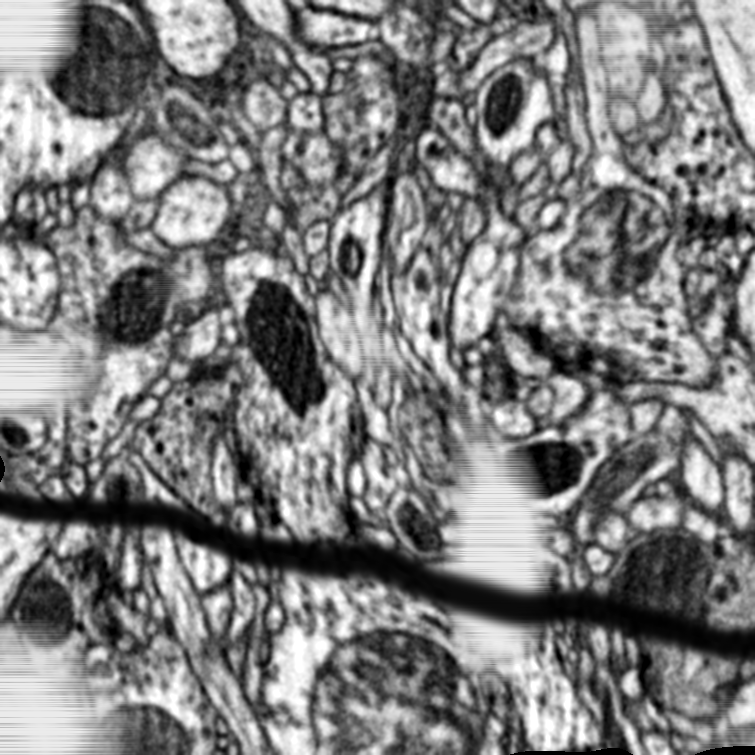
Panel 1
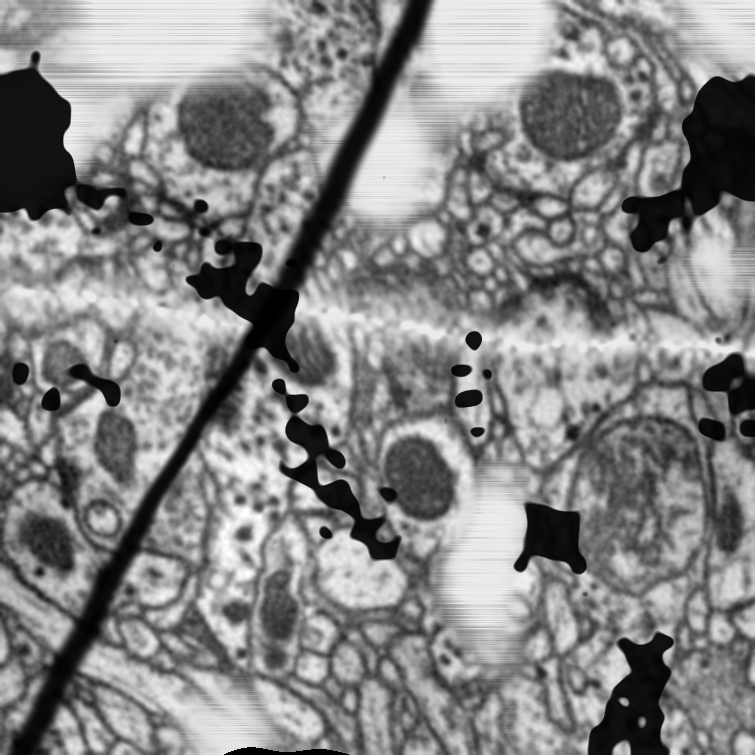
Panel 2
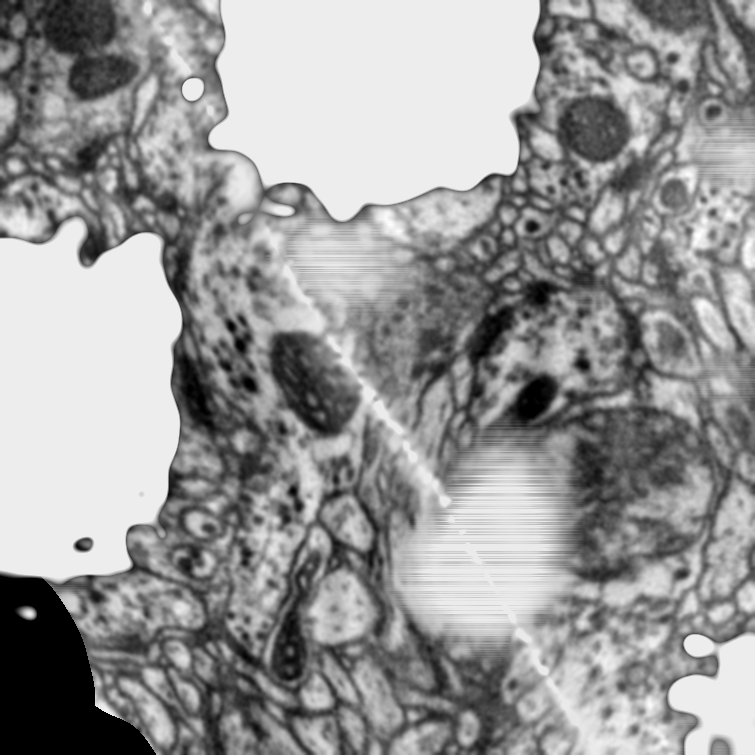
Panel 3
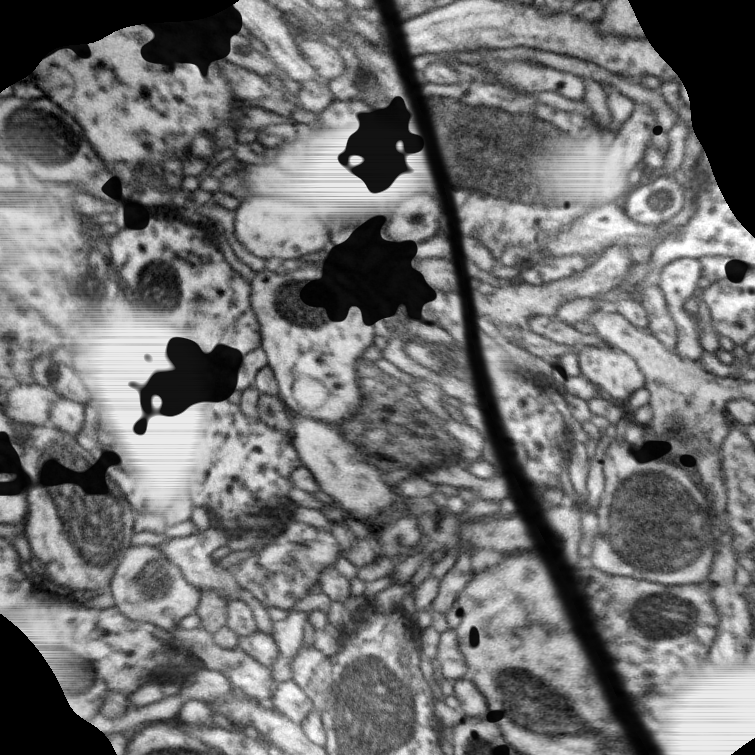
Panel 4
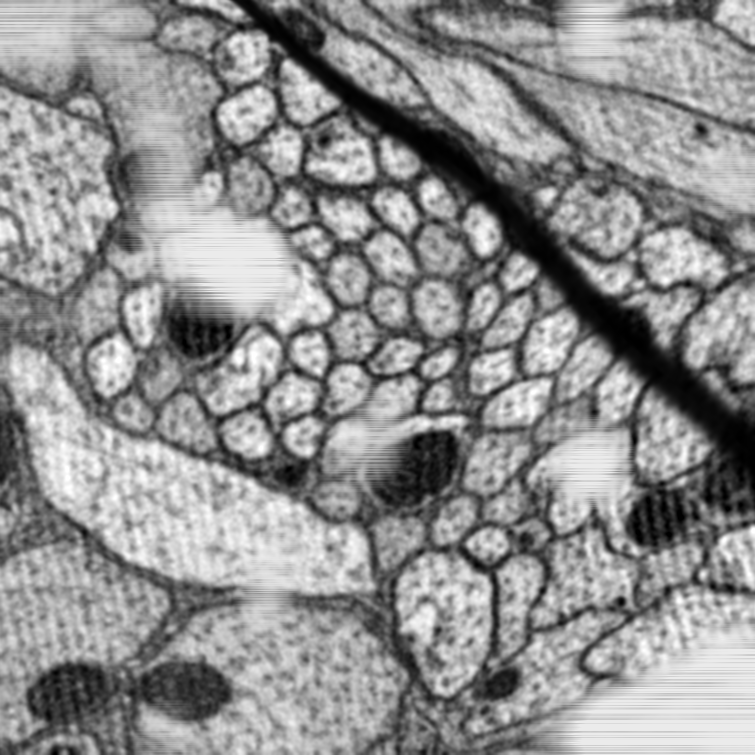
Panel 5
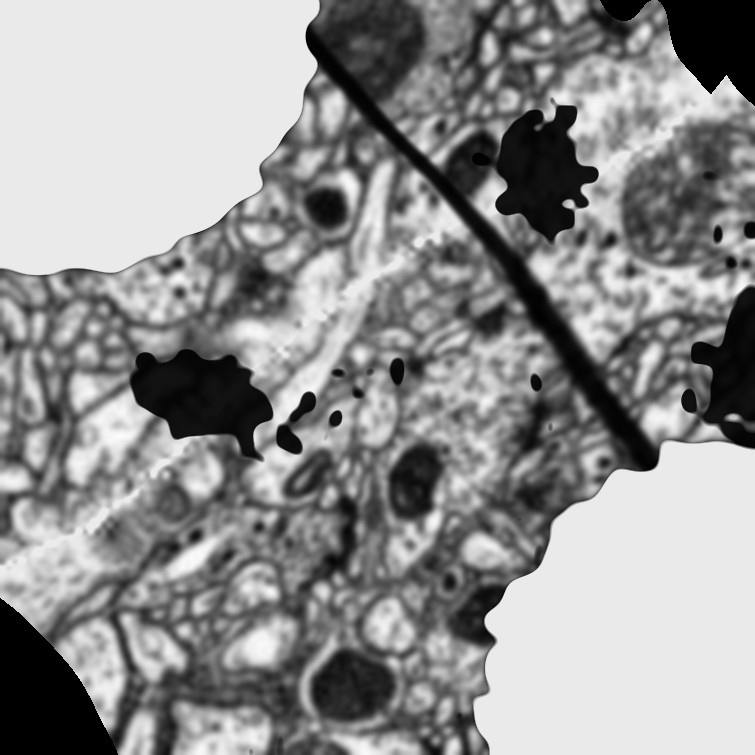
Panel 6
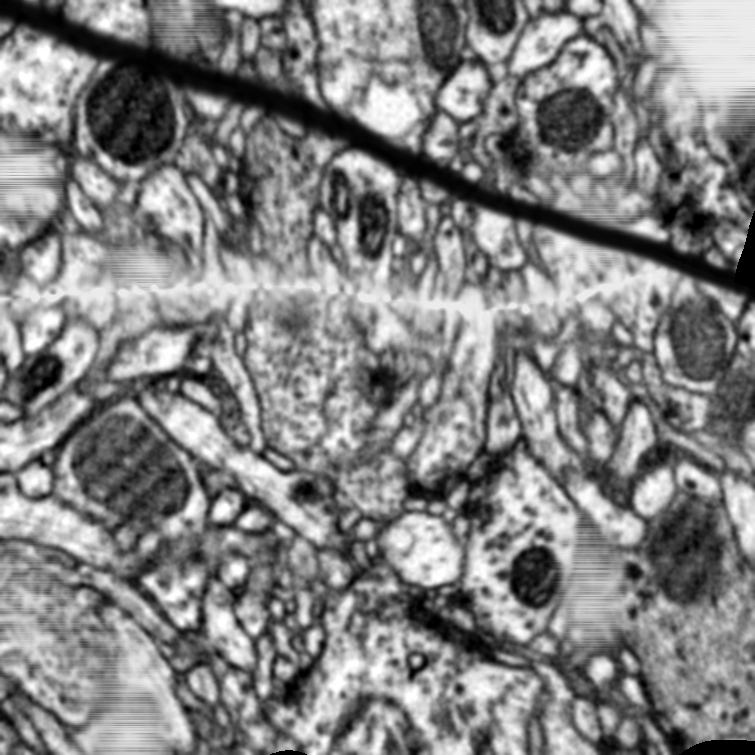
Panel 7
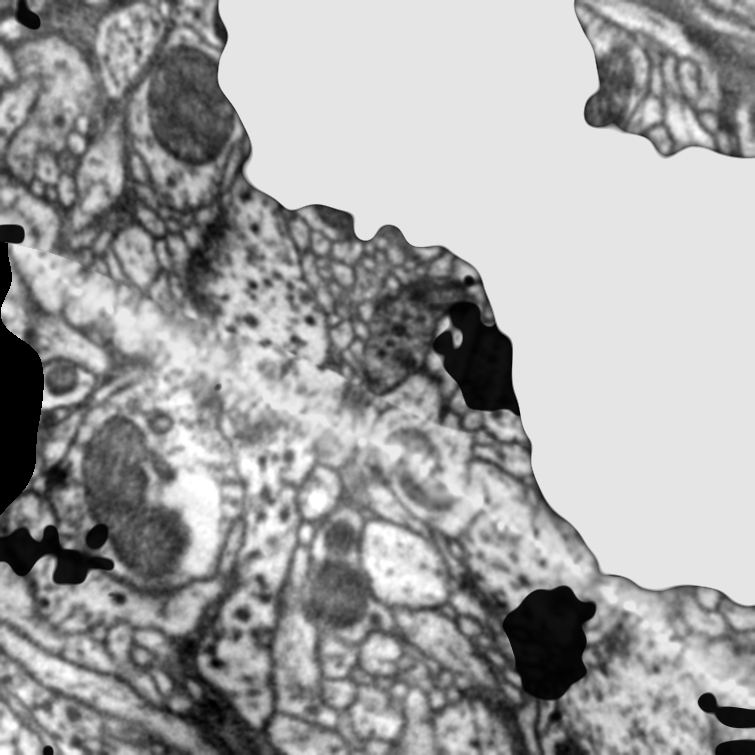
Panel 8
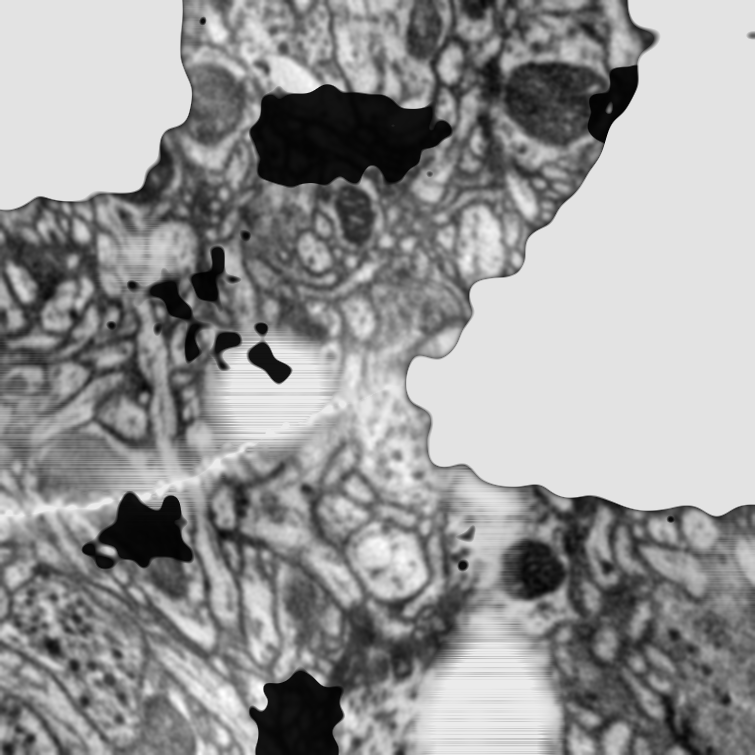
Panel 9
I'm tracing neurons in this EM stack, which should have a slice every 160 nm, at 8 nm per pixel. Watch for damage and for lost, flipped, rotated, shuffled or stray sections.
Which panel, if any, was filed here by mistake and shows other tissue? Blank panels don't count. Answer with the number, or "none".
5

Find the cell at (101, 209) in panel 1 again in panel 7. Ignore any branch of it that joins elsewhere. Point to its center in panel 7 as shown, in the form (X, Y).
(99, 188)

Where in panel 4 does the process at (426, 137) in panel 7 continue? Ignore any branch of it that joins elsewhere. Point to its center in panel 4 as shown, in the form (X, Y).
(447, 657)

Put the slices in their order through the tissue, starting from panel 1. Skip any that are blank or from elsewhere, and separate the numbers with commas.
1, 6, 7, 9, 4, 8, 2, 3

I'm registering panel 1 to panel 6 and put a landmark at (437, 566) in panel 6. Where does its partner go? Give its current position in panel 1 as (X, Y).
(204, 306)

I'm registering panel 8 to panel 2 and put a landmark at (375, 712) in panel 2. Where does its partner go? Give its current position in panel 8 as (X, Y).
(424, 717)

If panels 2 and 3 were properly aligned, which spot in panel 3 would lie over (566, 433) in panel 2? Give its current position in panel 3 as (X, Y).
(540, 407)

